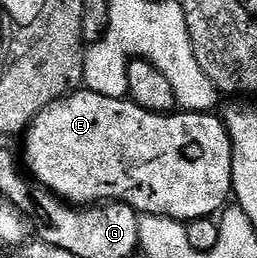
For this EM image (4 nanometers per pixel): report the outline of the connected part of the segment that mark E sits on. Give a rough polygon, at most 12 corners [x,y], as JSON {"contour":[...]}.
{"contour":[[81,89],[23,136],[73,205],[219,216],[232,142],[216,113],[159,115]]}

